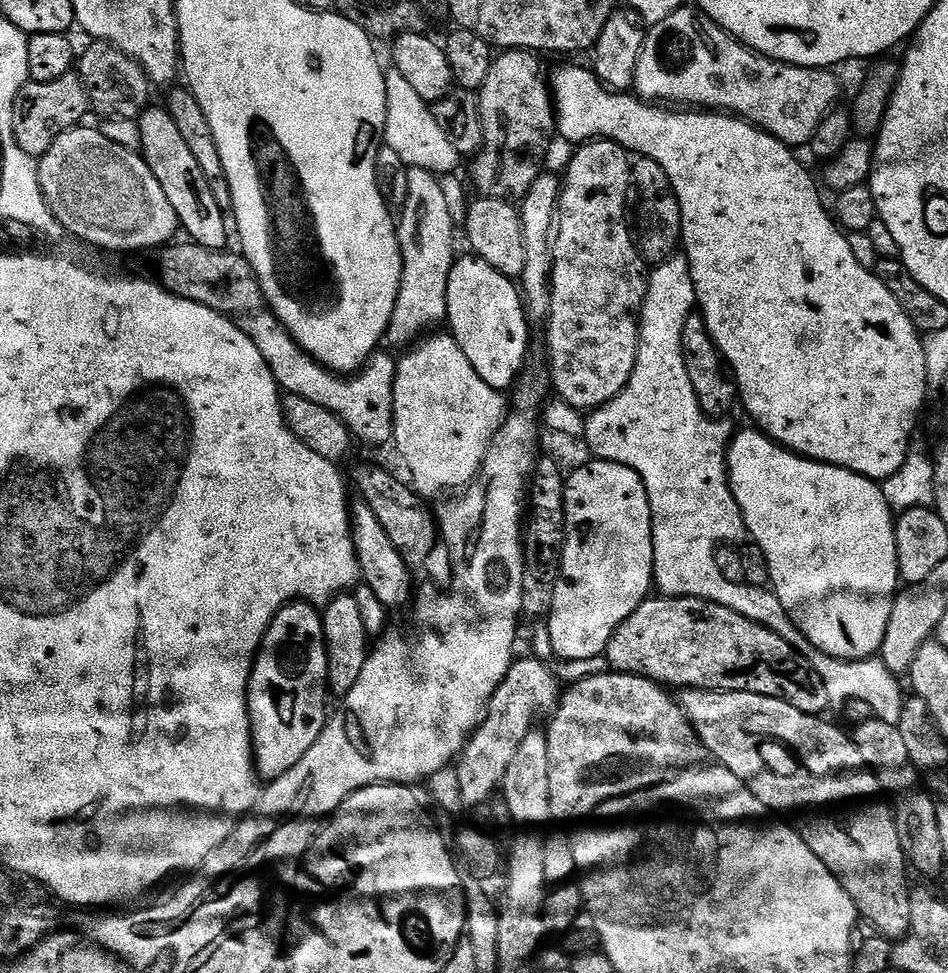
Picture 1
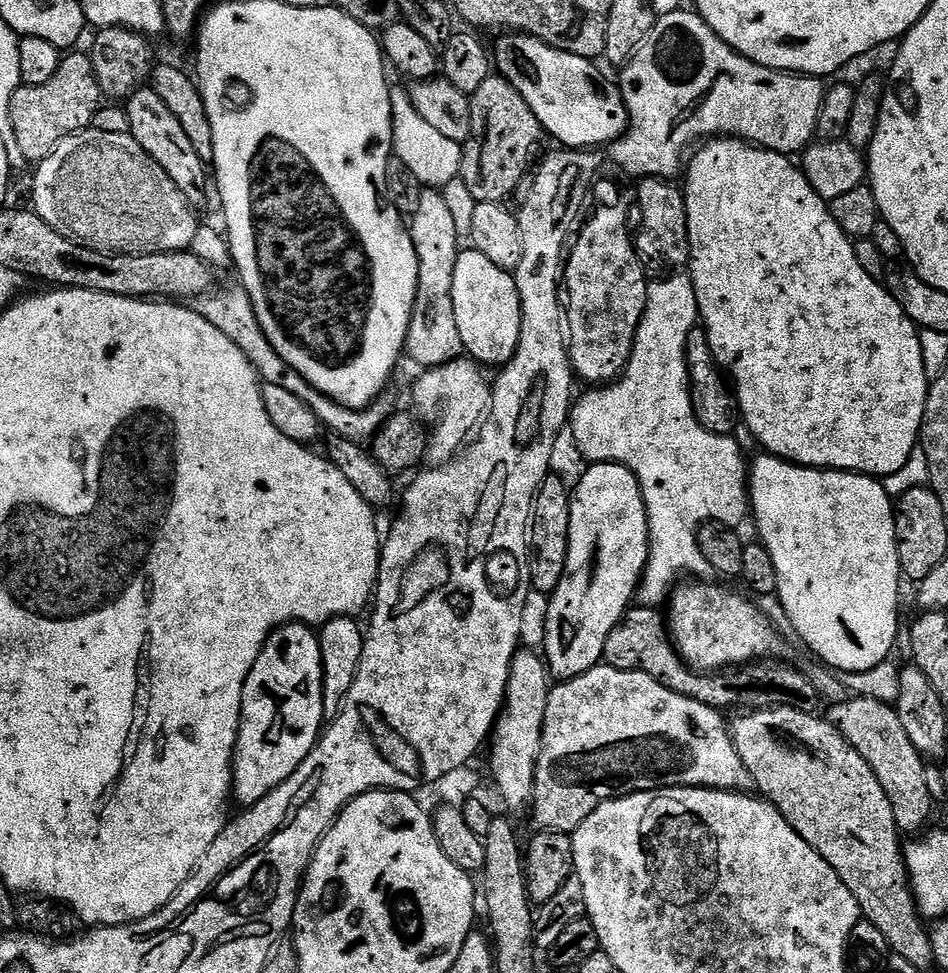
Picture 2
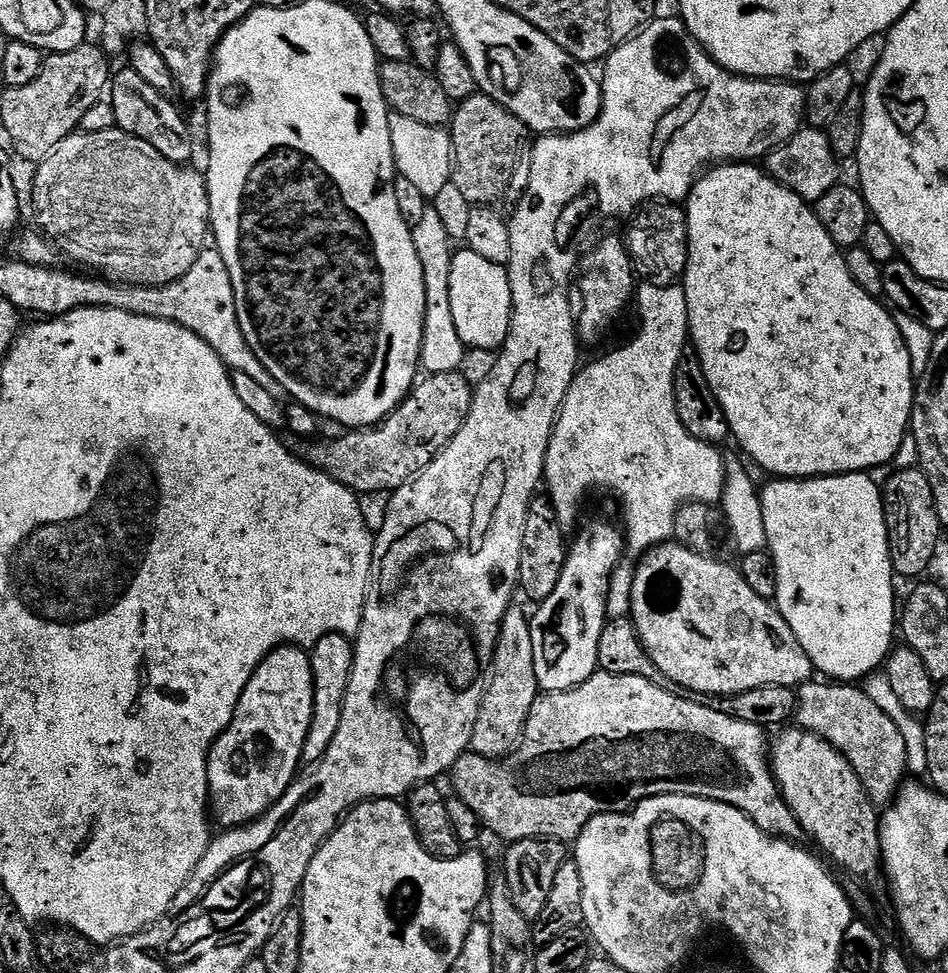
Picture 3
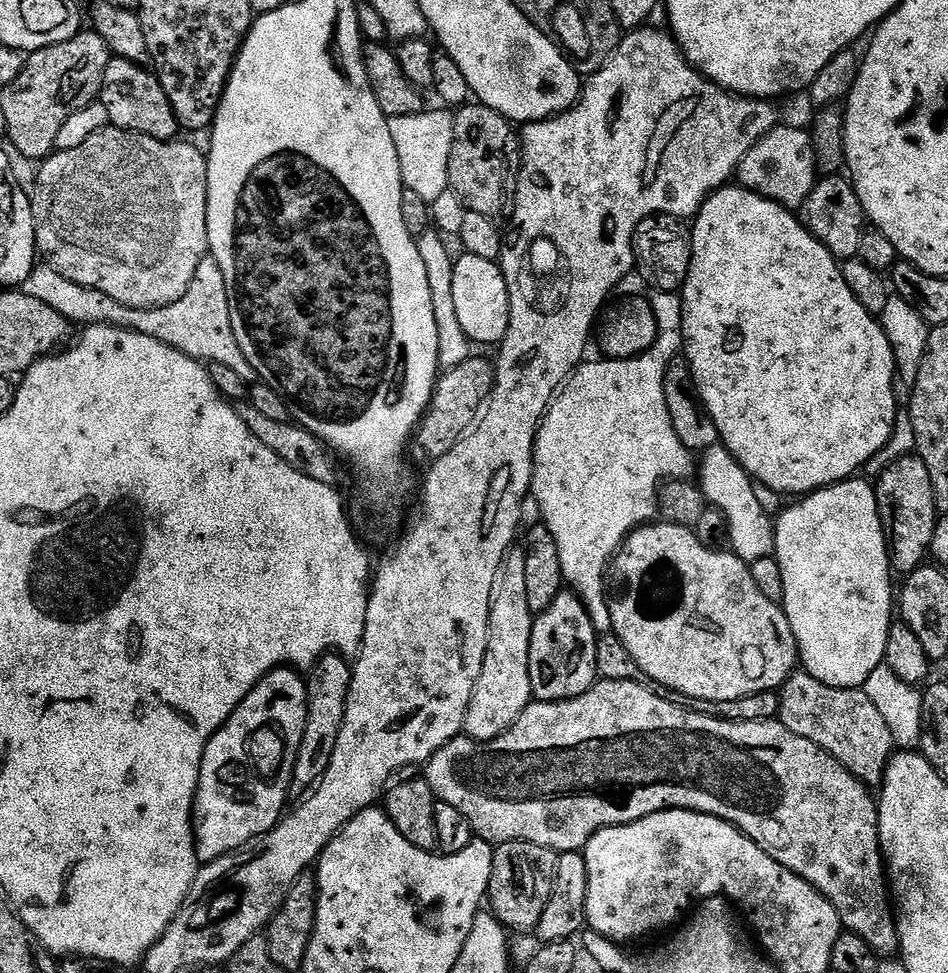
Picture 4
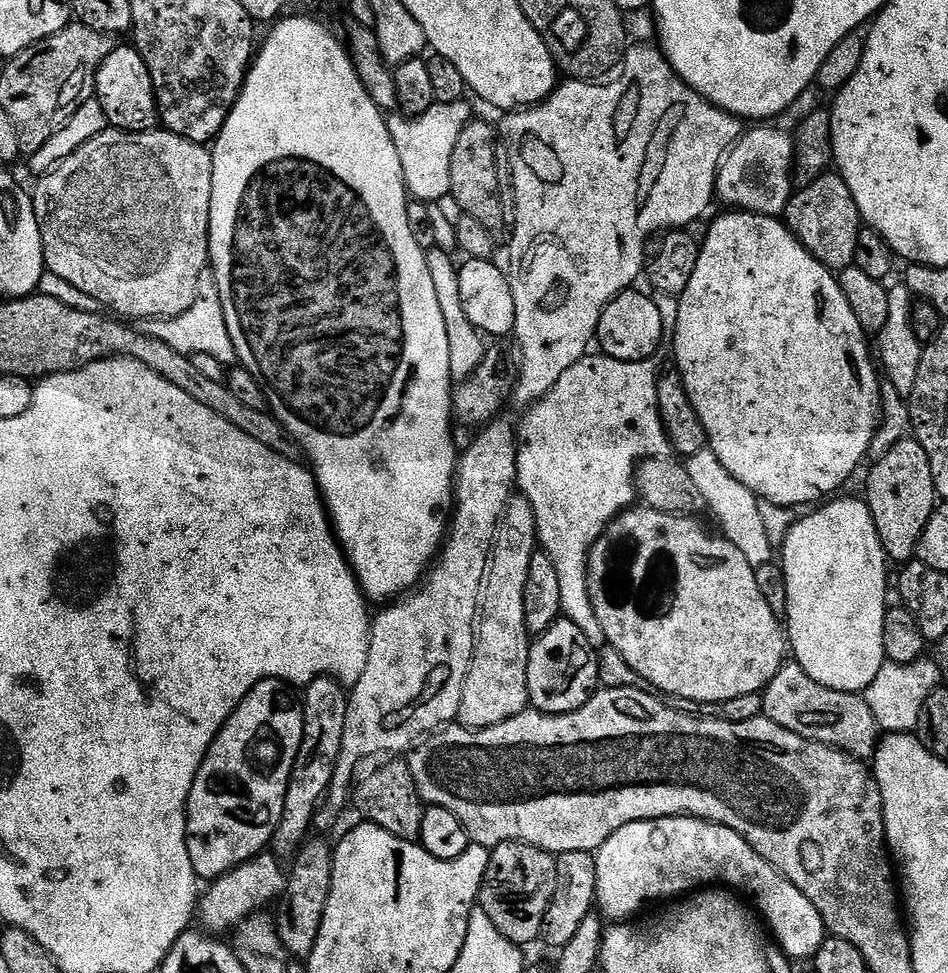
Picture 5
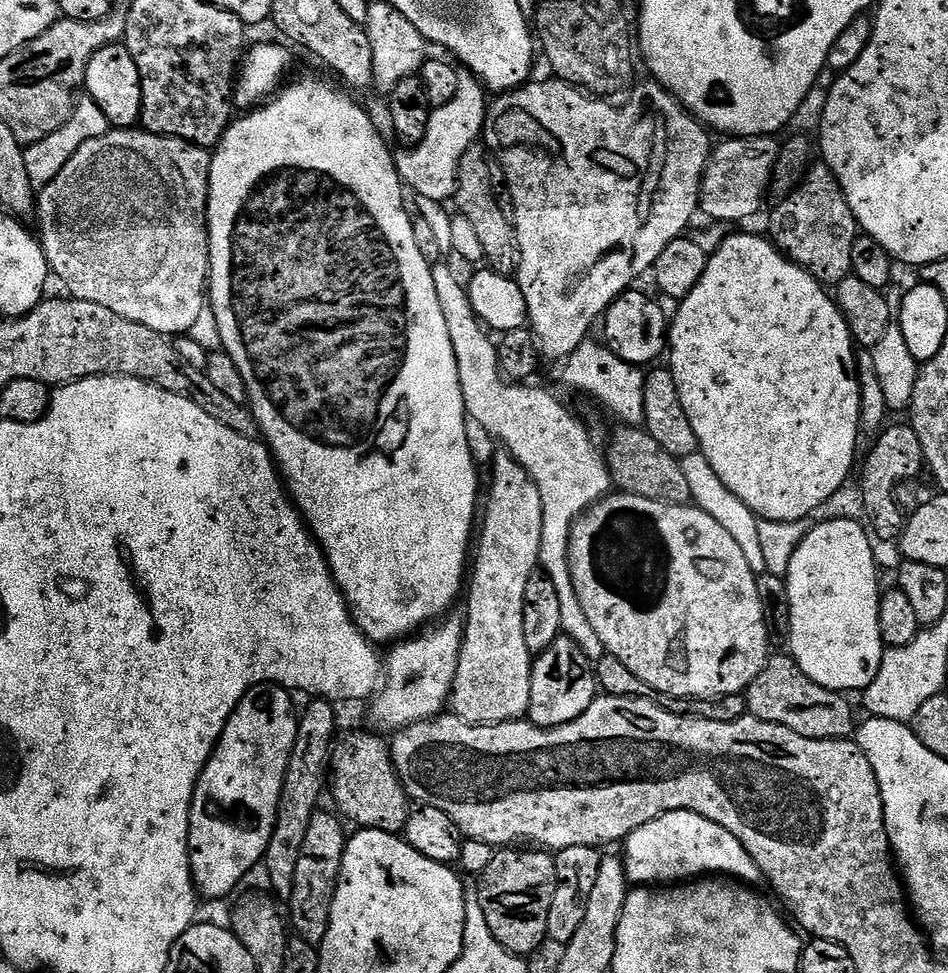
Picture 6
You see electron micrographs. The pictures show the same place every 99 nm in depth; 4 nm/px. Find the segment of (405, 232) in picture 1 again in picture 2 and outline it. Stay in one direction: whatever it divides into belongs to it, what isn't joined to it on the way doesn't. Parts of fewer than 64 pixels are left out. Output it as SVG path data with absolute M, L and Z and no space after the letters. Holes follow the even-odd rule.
M424 188L418 198L418 210L410 217L410 231L418 258L418 286L404 339L404 352L420 370L437 368L465 355L462 334L458 334L458 318L454 318L452 297L454 266L458 255L456 243L460 236L462 240L462 232L456 229L456 216L444 195L443 191L435 188Z

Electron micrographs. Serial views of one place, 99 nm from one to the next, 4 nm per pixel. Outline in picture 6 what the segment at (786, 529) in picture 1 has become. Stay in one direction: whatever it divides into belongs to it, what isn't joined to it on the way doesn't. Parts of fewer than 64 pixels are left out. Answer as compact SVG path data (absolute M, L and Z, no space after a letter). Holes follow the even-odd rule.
M821 519L794 550L786 577L790 594L786 639L792 643L792 659L818 686L845 694L863 693L874 682L886 651L878 626L882 587L872 553L874 540L860 524Z

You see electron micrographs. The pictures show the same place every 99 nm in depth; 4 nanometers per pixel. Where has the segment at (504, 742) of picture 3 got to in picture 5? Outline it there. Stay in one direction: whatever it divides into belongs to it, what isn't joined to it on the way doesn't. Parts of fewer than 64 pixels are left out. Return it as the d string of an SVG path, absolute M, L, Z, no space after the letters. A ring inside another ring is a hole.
M523 494L513 495L508 508L496 529L496 541L492 543L492 558L488 562L488 574L484 577L484 591L480 597L476 649L470 670L466 674L466 686L462 690L462 706L459 723L466 728L489 728L506 722L529 707L528 698L528 649L530 637L526 630L526 610L522 610L522 598L526 594L526 574L530 574L530 558L538 551L536 519L530 502Z

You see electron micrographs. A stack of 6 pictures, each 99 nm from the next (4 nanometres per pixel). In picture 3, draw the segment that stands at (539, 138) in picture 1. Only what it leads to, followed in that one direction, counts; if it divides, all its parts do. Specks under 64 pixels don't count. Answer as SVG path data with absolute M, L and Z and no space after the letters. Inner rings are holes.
M477 94L459 101L452 113L450 125L452 137L452 178L451 187L456 187L456 192L472 206L492 206L508 192L512 184L512 175L516 172L516 163L520 160L520 147L524 144L526 129L523 122L510 110L503 108L492 96Z

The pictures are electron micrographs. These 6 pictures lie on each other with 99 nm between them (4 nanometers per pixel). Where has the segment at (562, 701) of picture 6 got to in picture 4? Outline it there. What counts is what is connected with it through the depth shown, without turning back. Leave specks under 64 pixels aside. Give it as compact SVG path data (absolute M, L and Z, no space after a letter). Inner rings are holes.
M565 590L550 602L546 611L532 621L530 638L530 686L533 697L541 700L569 700L581 696L597 683L596 641L598 633L590 622L586 606L575 592Z

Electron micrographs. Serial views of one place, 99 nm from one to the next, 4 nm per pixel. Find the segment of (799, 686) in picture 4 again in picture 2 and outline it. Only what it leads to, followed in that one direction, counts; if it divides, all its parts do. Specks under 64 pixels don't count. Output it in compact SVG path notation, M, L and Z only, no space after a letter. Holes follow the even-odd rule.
M853 695L851 699L841 704L831 705L828 710L829 712L826 712L828 721L848 739L850 746L854 746L858 754L862 754L862 758L866 758L870 770L874 770L874 778L878 778L882 790L886 790L886 798L890 798L890 806L896 815L897 829L904 834L907 832L914 834L923 829L925 827L923 824L927 822L928 815L932 812L932 792L928 789L928 776L924 773L926 760L918 750L914 750L914 742L910 742L906 729L902 727L902 722L898 722L895 707L883 704L880 700L872 700L869 696Z

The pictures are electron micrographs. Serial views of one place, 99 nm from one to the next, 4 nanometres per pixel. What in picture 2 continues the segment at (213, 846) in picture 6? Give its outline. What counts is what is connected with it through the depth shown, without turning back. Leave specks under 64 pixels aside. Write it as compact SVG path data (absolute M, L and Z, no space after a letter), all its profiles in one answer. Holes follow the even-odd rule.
M283 624L268 635L242 690L240 729L232 755L232 796L240 806L251 806L282 786L312 753L322 735L326 717L322 698L322 650L320 637L307 624Z

